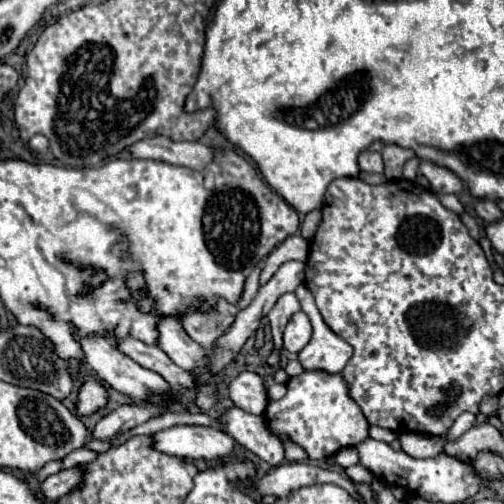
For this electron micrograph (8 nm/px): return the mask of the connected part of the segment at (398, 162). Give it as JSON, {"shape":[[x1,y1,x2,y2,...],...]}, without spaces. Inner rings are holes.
{"shape":[[384,145,382,159,384,159,384,175,386,179,402,179,402,167,408,159,416,157,412,149,404,149,400,145]]}

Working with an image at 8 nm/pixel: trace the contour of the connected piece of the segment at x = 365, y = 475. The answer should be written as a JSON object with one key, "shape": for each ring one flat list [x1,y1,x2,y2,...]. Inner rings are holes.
{"shape":[[352,465,348,467,348,477,354,481,354,483,370,483,372,481,372,473,360,465]]}

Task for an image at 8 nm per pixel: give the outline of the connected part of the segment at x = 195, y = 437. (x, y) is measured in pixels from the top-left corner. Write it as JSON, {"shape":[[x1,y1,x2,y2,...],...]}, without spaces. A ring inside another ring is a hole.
{"shape":[[174,425,152,433,152,447,160,453,182,459,220,459,232,453,234,443,224,431,214,427]]}

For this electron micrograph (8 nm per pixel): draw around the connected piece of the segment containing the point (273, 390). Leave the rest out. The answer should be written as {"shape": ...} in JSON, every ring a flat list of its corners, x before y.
{"shape":[[266,375,264,377,264,385,266,385,266,393,268,393,268,399,276,401,276,399,282,399,286,395,286,385,280,385,274,381,272,375]]}

